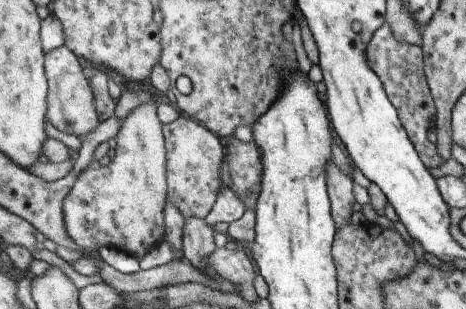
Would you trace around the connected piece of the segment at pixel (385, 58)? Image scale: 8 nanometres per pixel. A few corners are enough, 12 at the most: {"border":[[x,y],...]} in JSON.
{"border":[[384,23],[366,58],[429,169],[442,166],[428,140],[437,110],[422,47]]}

